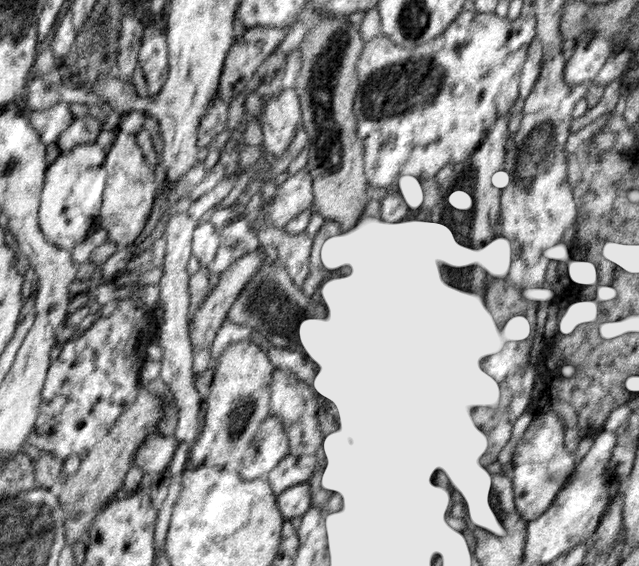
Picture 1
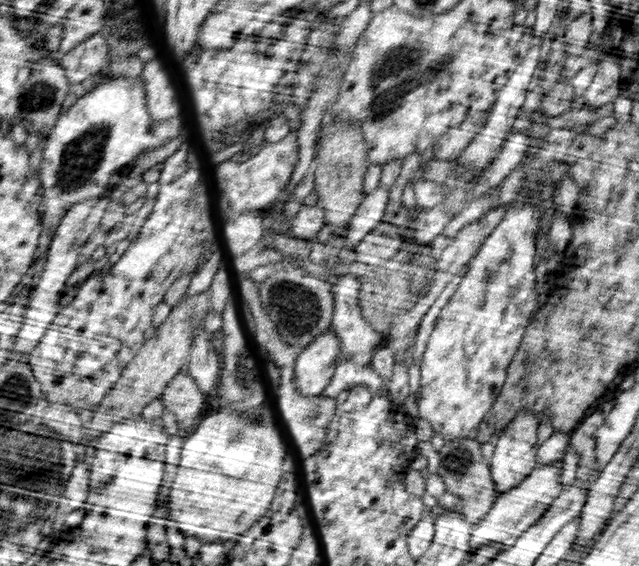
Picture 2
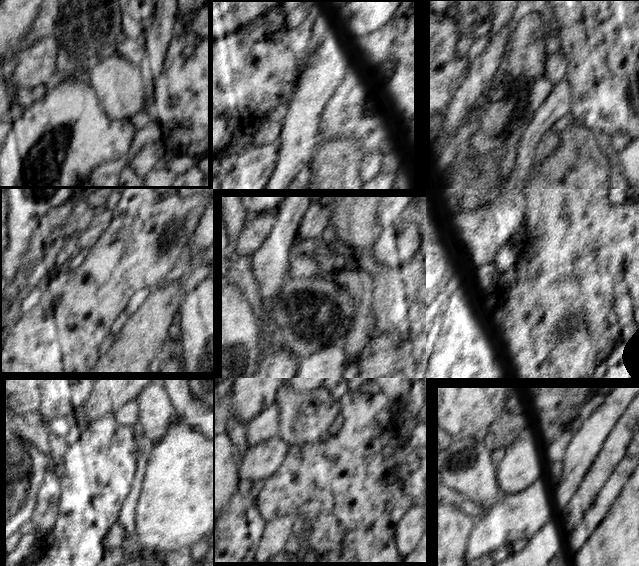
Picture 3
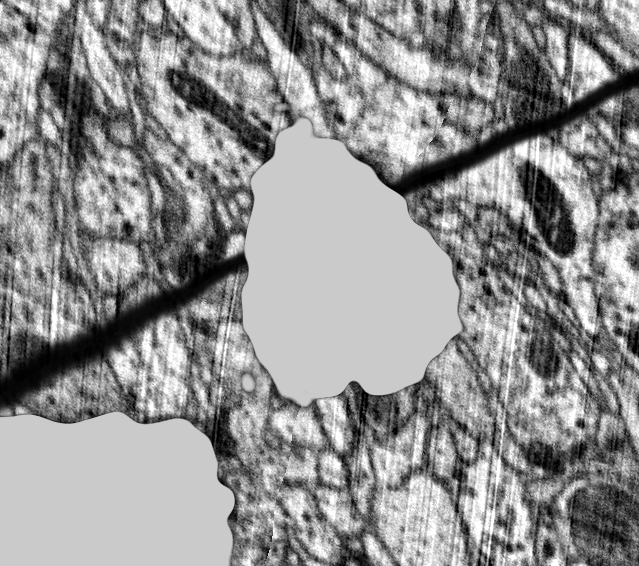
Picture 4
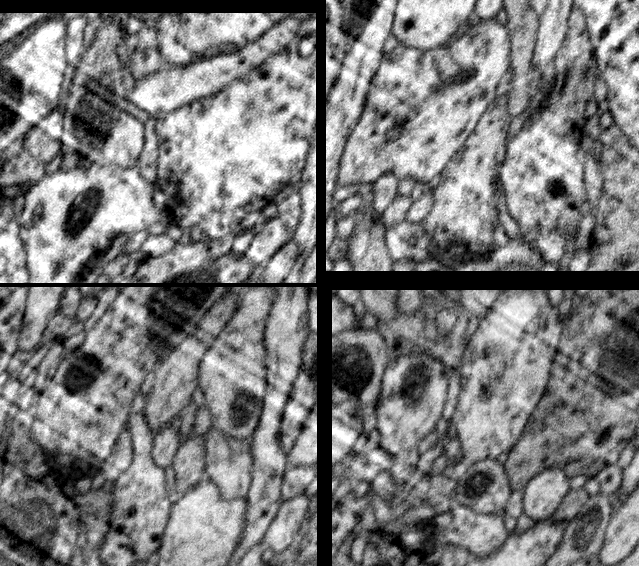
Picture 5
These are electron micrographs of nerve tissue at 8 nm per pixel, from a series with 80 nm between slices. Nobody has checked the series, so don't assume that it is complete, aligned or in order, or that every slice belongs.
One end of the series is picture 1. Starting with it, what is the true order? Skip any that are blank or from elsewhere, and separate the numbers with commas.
1, 2, 3, 4, 5

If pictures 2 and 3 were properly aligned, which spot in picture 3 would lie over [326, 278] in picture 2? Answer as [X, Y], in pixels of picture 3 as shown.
[337, 280]

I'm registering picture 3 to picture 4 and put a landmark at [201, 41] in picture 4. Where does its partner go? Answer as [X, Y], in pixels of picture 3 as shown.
[371, 28]

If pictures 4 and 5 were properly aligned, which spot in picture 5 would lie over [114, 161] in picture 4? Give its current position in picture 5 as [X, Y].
[536, 144]

